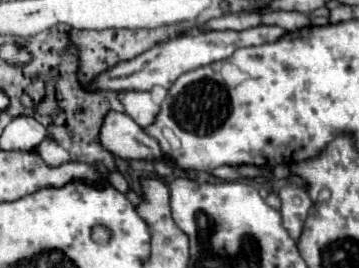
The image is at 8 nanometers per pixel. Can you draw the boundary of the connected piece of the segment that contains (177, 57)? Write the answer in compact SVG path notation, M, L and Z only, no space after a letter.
M255 26L243 32L235 32L235 30L209 30L209 32L193 32L193 34L183 34L175 40L167 40L163 44L157 44L153 48L149 48L147 52L139 54L133 60L127 62L119 62L117 66L113 66L113 70L107 70L105 74L97 76L95 82L89 86L91 90L101 90L101 92L119 92L119 90L151 90L153 86L163 86L169 88L181 74L195 70L199 66L229 58L237 48L243 46L259 46L265 42L275 42L277 38L281 38L285 34L285 30L281 26Z

